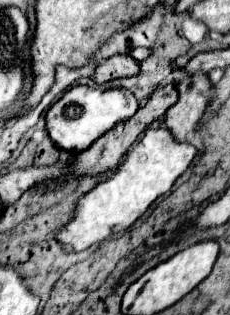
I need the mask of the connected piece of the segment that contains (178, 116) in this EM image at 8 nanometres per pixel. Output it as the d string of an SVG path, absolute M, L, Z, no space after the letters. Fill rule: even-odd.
M175 69L175 87L177 87L177 103L165 113L165 125L171 129L175 139L185 141L187 135L191 135L203 117L211 93L213 83L207 75L179 75L179 69Z

